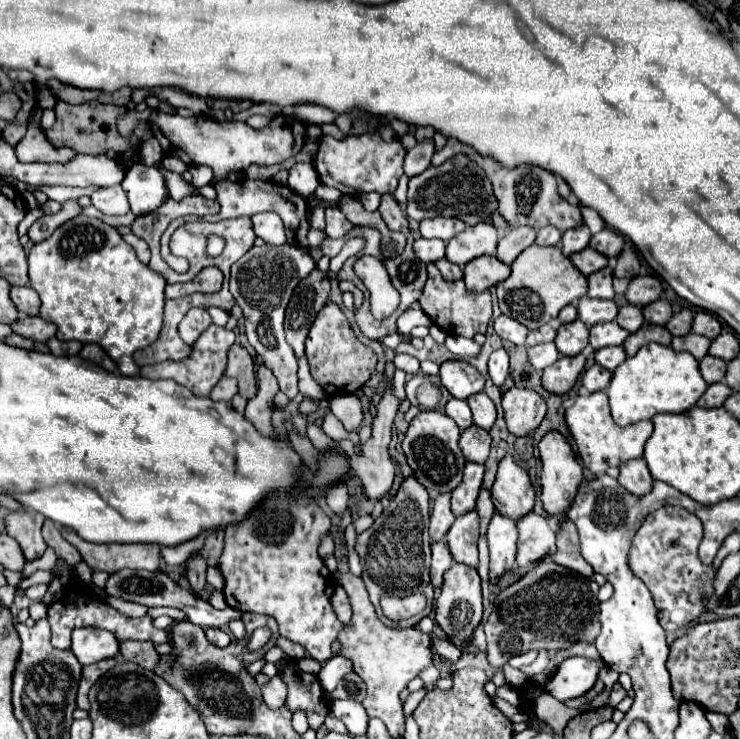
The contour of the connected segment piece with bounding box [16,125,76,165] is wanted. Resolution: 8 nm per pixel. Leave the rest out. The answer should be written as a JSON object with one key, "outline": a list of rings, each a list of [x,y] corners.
{"outline":[[[28,125],[26,137],[16,145],[16,157],[22,163],[40,161],[40,163],[68,163],[76,157],[76,151],[70,147],[54,147],[46,139],[44,131],[36,125]]]}

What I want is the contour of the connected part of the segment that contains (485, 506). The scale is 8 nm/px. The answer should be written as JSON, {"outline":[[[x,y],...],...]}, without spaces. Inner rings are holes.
{"outline":[[[486,489],[480,491],[480,497],[476,501],[476,511],[480,515],[480,535],[486,535],[486,527],[490,523],[492,513],[494,513],[494,505],[490,501],[490,491],[486,491]]]}

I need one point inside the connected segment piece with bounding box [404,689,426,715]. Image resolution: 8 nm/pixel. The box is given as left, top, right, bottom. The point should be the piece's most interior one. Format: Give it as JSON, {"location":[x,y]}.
{"location":[413,699]}

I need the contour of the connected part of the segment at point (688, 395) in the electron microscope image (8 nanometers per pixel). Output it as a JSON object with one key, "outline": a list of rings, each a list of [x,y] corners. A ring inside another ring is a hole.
{"outline":[[[650,343],[612,373],[608,387],[612,417],[620,427],[626,427],[632,421],[652,419],[658,413],[682,413],[700,399],[706,387],[706,381],[698,373],[698,361],[690,353],[678,353],[672,347]]]}

